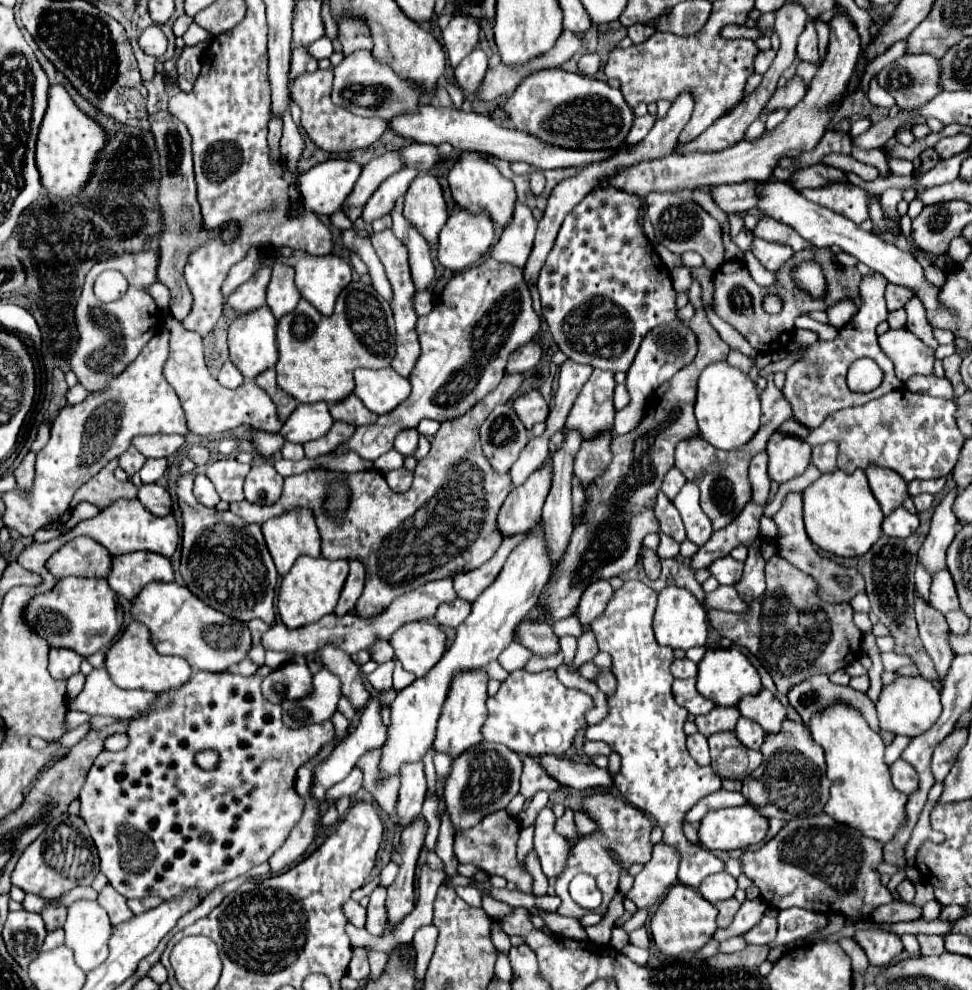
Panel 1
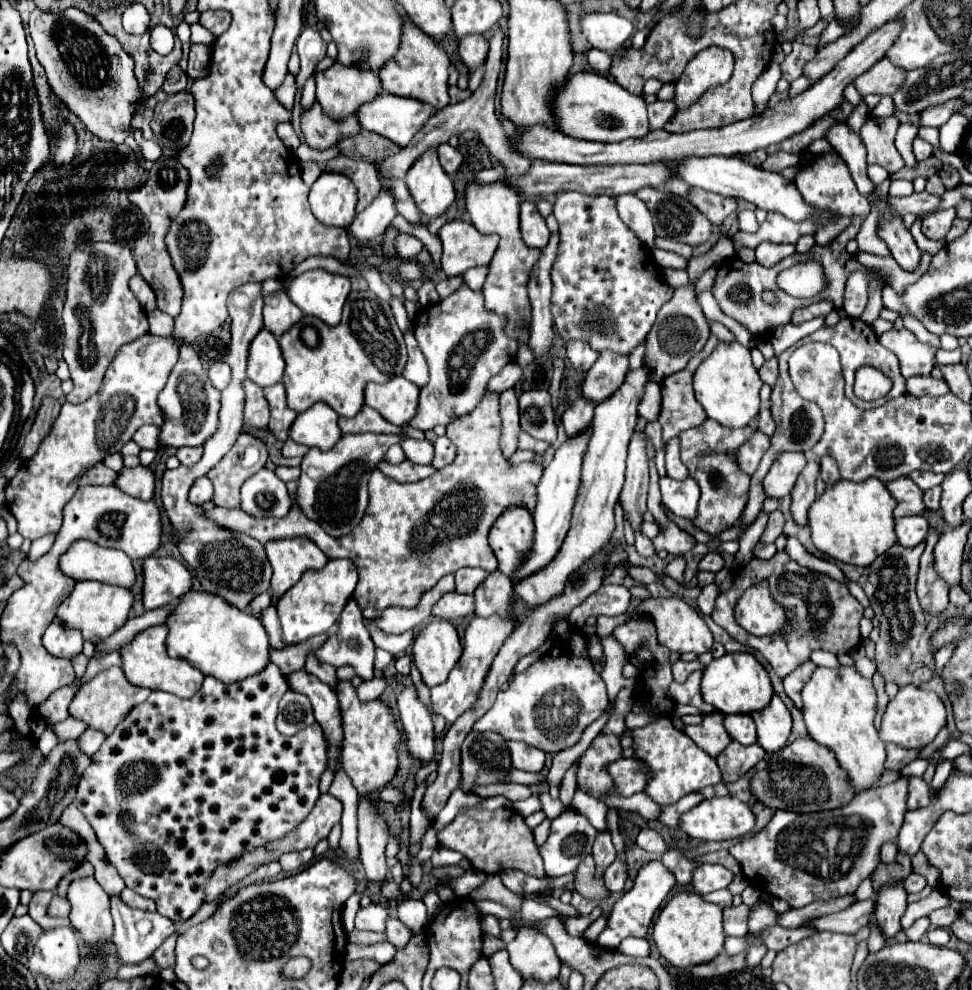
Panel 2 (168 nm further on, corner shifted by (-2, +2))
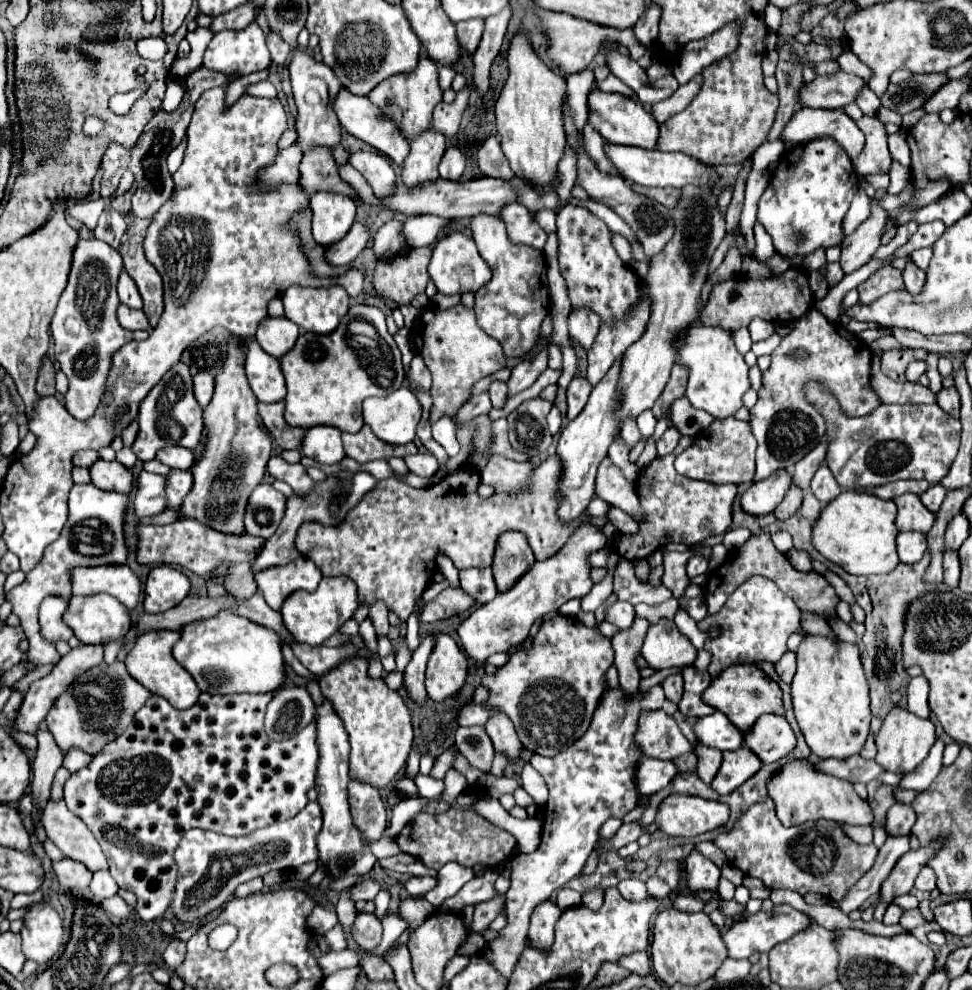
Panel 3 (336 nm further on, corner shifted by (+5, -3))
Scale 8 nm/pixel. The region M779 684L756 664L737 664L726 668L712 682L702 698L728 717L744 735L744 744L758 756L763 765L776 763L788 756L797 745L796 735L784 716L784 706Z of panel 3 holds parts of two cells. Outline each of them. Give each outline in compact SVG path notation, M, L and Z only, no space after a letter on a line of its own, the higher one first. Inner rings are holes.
M737 664L726 668L712 682L702 698L704 703L712 706L728 717L742 735L751 732L758 719L765 714L784 716L784 706L779 684L775 682L764 670L756 664Z
M765 714L754 724L751 732L744 735L744 744L763 765L768 765L794 751L797 739L785 716Z

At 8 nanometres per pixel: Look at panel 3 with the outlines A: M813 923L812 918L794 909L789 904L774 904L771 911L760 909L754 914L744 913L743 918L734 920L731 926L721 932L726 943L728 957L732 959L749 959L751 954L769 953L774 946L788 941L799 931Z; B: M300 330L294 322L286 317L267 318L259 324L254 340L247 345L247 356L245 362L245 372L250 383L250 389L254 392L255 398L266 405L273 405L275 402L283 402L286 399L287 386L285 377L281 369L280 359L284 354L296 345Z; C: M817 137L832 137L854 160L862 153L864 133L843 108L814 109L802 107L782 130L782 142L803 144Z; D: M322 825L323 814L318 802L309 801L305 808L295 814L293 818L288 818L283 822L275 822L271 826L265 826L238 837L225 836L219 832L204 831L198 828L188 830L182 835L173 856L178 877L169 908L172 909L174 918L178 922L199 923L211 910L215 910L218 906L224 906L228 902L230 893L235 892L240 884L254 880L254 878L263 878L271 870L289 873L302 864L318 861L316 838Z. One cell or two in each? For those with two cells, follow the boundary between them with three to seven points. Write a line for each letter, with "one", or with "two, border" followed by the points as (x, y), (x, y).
A: one
B: two, border (255, 340), (264, 351), (279, 359)
C: one
D: one

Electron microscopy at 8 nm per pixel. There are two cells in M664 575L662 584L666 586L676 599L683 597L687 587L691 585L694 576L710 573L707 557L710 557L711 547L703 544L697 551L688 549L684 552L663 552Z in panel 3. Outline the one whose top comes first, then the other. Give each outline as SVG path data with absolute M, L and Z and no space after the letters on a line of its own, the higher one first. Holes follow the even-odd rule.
M703 544L697 551L688 549L684 552L673 552L666 550L663 552L664 575L662 576L662 584L666 586L676 599L683 597L687 587L691 585L691 579L687 576L687 563L690 557L695 554L701 554L704 557L710 557L711 547Z
M701 554L690 557L687 563L687 576L689 578L707 573L710 573L707 557L701 556Z

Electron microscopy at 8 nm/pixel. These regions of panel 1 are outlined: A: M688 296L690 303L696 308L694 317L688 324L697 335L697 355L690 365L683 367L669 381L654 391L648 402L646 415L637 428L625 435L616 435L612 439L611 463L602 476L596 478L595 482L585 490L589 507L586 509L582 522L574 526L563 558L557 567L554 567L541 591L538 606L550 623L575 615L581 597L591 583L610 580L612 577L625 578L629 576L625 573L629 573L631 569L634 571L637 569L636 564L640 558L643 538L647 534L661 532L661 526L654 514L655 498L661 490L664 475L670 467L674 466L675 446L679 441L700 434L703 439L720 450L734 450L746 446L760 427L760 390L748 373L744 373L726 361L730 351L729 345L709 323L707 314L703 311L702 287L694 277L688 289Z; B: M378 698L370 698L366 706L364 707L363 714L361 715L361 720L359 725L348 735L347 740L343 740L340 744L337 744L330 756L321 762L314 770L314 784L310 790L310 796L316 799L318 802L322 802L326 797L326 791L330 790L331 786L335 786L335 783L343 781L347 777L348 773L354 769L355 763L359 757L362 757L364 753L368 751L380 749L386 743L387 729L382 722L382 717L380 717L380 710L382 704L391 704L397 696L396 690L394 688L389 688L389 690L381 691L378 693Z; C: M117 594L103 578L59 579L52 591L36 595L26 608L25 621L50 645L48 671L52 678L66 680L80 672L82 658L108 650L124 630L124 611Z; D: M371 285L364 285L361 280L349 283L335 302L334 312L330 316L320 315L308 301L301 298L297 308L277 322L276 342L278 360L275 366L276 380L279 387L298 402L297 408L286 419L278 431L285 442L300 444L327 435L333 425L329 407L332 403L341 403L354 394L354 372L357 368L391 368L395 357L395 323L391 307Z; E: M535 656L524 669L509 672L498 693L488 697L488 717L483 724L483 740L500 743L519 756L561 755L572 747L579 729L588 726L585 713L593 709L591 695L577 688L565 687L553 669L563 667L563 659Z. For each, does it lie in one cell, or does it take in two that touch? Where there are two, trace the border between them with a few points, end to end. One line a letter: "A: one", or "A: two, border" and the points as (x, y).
A: two, border (725, 360), (711, 362), (698, 375), (696, 380), (693, 413), (700, 433)
B: one
C: two, border (50, 647), (71, 648), (81, 658)
D: two, border (298, 404), (318, 401), (329, 404)
E: two, border (523, 669), (532, 672), (544, 668), (552, 669)

